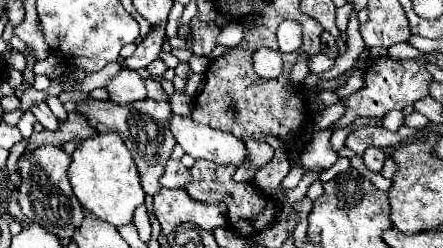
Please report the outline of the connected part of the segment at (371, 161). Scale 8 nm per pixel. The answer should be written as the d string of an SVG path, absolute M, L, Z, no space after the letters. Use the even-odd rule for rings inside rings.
M366 149L366 153L362 157L364 157L364 163L370 171L374 171L374 173L382 171L384 161L386 161L386 153L382 149Z

